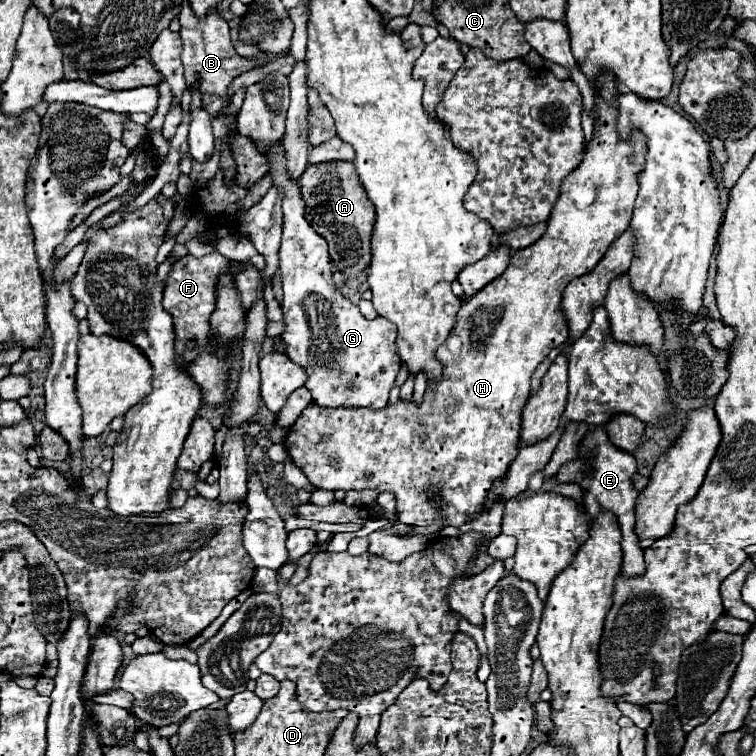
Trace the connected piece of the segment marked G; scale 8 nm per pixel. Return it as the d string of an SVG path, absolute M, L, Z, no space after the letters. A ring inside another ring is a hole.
M282 139L272 143L266 149L266 157L270 163L270 175L274 187L282 191L282 211L284 211L284 227L282 227L282 243L278 251L280 259L280 275L284 285L282 313L286 321L286 329L282 333L282 341L286 341L286 355L304 367L308 373L306 387L310 389L314 403L320 407L338 407L338 405L360 405L370 409L382 409L388 403L390 387L398 375L400 359L394 349L396 329L384 317L366 319L350 299L346 299L332 281L332 265L328 257L326 241L308 225L304 217L304 201L300 193L298 181L288 175L288 159ZM310 315L332 317L332 349L328 359L318 353L316 339L310 327Z

